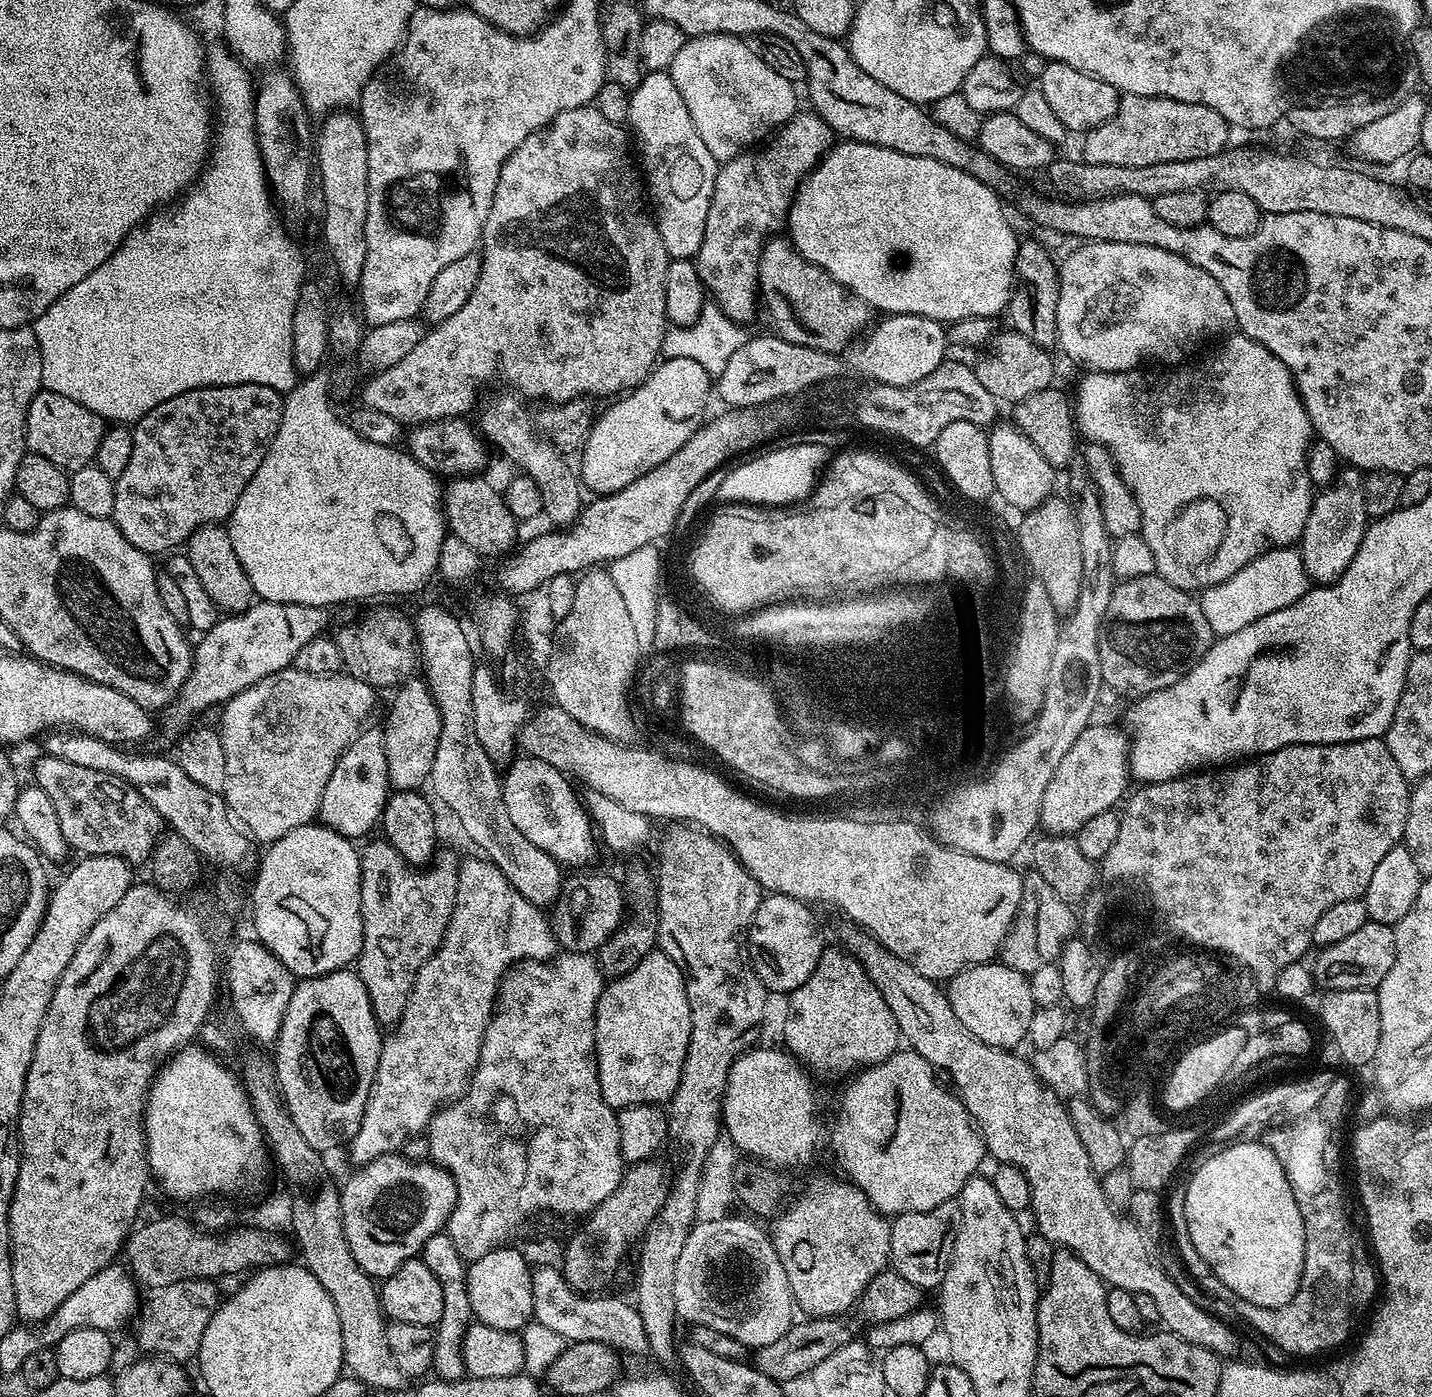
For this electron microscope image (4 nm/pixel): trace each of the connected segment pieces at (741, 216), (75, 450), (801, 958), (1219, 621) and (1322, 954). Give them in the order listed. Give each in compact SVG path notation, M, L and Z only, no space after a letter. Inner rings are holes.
M797 111L763 146L723 161L716 170L714 194L710 198L710 210L706 210L706 230L702 234L702 246L696 251L694 259L711 303L717 304L726 318L741 326L748 326L756 316L758 273L764 241L777 235L787 225L788 207L792 205L800 183L820 163L834 143L832 127L817 116L815 111L807 111Z
M42 390L30 402L24 427L24 447L71 474L93 463L106 431L106 421L94 410L86 410L74 398Z
M779 894L765 895L758 910L754 910L754 918L748 927L748 958L752 961L752 969L756 971L769 993L790 994L795 988L802 986L802 982L806 982L810 974L814 974L814 966L818 966L818 958L826 951L826 944L820 937L820 928L816 925L816 916L812 912L815 911L803 900Z
M1289 546L1262 553L1242 566L1238 574L1226 578L1226 582L1203 589L1198 599L1202 614L1206 614L1206 622L1210 622L1210 630L1221 637L1234 634L1234 630L1242 630L1242 626L1250 626L1250 622L1258 622L1258 618L1266 618L1266 614L1274 614L1274 610L1282 610L1282 606L1290 606L1290 602L1298 602L1298 598L1308 593L1309 587L1300 553Z
M1369 919L1367 924L1363 924L1355 934L1349 934L1342 938L1342 942L1334 942L1334 946L1326 946L1315 953L1316 961L1311 961L1312 978L1317 985L1321 984L1321 989L1329 992L1338 990L1358 990L1359 988L1379 989L1382 978L1390 974L1390 966L1394 966L1396 957L1396 929L1391 924L1380 924Z

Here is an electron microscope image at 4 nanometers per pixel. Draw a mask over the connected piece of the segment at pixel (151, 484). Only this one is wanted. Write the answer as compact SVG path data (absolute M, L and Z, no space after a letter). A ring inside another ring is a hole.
M235 384L186 390L150 410L132 428L134 450L130 462L116 482L114 510L110 519L138 550L149 554L171 553L183 545L204 524L220 524L232 515L250 478L262 466L274 434L282 422L284 396L270 386Z

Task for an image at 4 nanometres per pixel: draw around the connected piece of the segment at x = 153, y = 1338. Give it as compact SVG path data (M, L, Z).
M187 1280L174 1282L174 1286L151 1293L149 1300L143 1301L138 1312L136 1340L141 1353L162 1356L165 1360L185 1362L200 1351L202 1334L210 1326L210 1318L222 1303L222 1295L212 1280Z

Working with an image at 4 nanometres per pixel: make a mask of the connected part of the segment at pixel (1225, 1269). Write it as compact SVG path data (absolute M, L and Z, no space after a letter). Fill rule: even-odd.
M1232 1142L1227 1146L1221 1147L1219 1149L1221 1152L1216 1152L1209 1160L1202 1161L1200 1169L1189 1178L1188 1188L1183 1189L1186 1230L1190 1230L1190 1242L1194 1242L1194 1250L1198 1250L1198 1254L1202 1254L1202 1258L1206 1262L1211 1275L1216 1276L1226 1286L1230 1286L1230 1290L1234 1290L1234 1294L1238 1294L1238 1298L1246 1298L1246 1302L1250 1302L1254 1306L1277 1308L1292 1300L1294 1294L1300 1288L1300 1275L1304 1269L1302 1214L1298 1210L1298 1202L1294 1202L1292 1187L1282 1170L1282 1162L1278 1162L1276 1155L1263 1142L1256 1142L1256 1144L1242 1143Z

